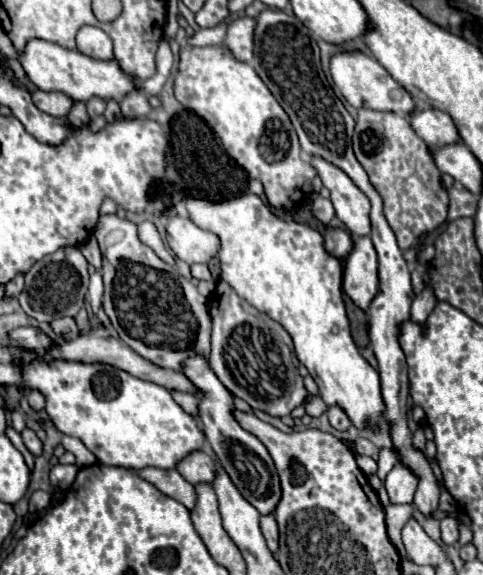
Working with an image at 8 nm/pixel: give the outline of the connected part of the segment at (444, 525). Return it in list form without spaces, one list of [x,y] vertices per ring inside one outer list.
[[[444,518],[440,522],[440,532],[442,532],[442,542],[444,544],[454,544],[458,540],[458,524],[454,518]]]

